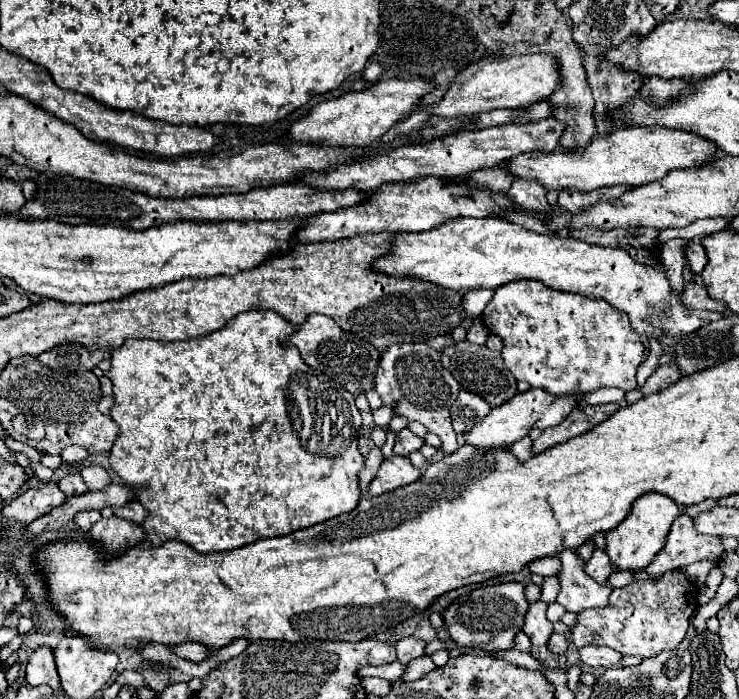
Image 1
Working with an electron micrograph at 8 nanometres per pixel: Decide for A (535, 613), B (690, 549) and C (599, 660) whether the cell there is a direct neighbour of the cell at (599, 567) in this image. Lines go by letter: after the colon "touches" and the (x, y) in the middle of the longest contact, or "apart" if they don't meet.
A: apart
B: apart
C: apart

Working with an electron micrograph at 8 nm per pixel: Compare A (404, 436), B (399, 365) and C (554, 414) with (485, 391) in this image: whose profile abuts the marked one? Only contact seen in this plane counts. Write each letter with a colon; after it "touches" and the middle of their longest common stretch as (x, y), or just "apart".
A: apart
B: touches (448, 370)
C: touches (506, 400)

